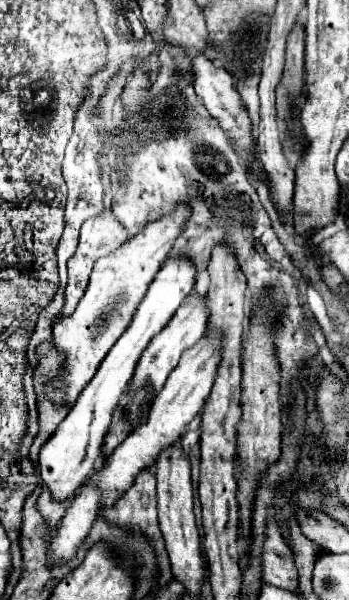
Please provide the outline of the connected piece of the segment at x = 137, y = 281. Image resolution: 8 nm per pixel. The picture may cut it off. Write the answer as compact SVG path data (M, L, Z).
M178 206L174 212L148 224L132 240L124 242L116 252L100 258L94 264L88 288L80 298L80 302L76 304L76 310L70 316L60 318L58 322L52 324L52 336L54 336L52 342L58 354L62 356L62 364L60 364L58 376L44 382L44 392L50 400L58 404L66 404L70 408L74 406L76 398L80 396L80 390L88 386L100 362L106 358L108 350L128 328L138 308L138 302L144 298L148 284L160 270L164 258L168 256L170 248L180 236L188 216L190 216L188 206Z

